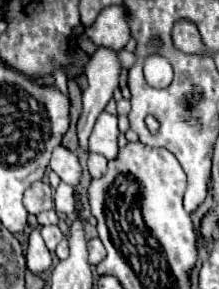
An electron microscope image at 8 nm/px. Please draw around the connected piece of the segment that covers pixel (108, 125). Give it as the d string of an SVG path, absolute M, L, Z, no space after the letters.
M103 111L97 117L95 127L91 131L89 151L101 153L107 159L115 159L115 155L117 155L117 135L119 135L117 117L111 115L111 113L107 113L107 111Z

